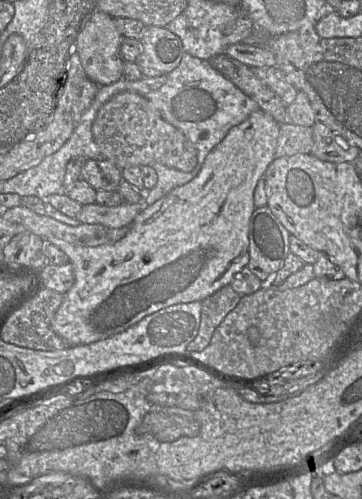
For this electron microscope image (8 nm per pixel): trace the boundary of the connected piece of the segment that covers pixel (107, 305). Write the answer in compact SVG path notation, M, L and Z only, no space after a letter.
M257 110L207 155L196 177L147 205L129 226L128 233L113 244L80 246L61 239L43 240L61 249L74 269L74 284L52 319L52 329L69 346L93 343L135 325L144 317L178 303L202 301L223 286L249 262L249 227L254 212L254 192L269 165L276 159L280 125Z

